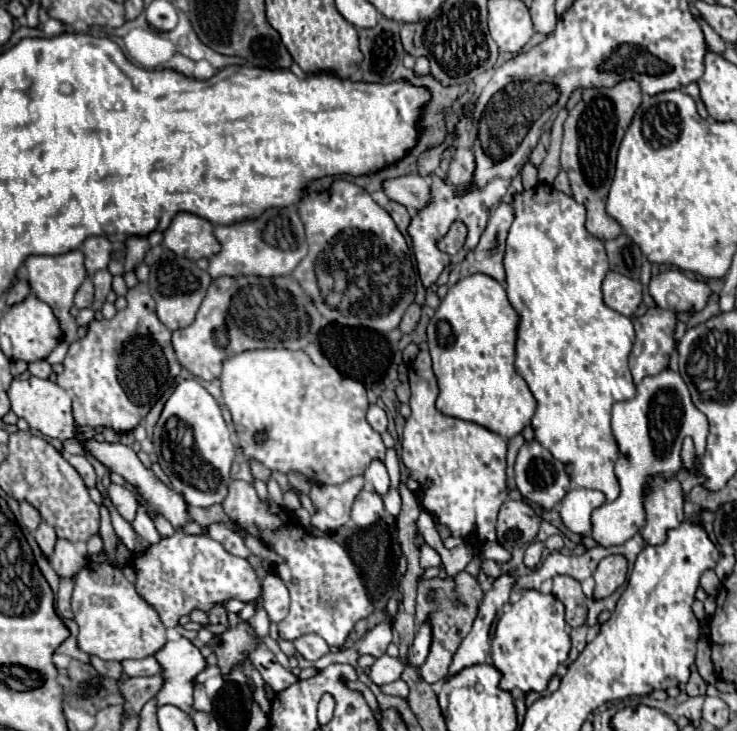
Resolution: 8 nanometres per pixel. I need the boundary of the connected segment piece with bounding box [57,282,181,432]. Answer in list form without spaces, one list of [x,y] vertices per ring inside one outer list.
[[[141,282],[127,292],[127,308],[119,310],[115,318],[91,320],[87,338],[77,340],[69,346],[63,366],[65,370],[57,376],[57,384],[71,396],[73,416],[77,418],[77,424],[89,428],[113,428],[115,432],[133,430],[181,372],[171,346],[171,332],[165,330],[165,326],[159,322],[149,288]]]

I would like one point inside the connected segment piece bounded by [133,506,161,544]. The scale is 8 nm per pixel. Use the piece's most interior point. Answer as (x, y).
(143, 525)

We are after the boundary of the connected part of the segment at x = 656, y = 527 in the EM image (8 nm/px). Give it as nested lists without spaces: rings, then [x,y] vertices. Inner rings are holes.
[[[655,478],[645,492],[647,526],[641,530],[645,544],[659,546],[667,532],[683,522],[683,490],[677,478]]]

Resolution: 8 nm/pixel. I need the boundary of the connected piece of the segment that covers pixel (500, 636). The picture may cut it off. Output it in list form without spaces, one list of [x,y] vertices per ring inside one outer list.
[[[529,590],[521,600],[509,604],[499,618],[495,636],[491,640],[493,664],[503,674],[501,688],[509,692],[515,688],[523,692],[543,692],[557,666],[565,662],[569,654],[571,638],[566,628],[565,606],[553,594]]]

